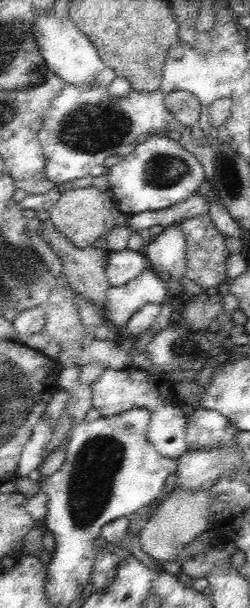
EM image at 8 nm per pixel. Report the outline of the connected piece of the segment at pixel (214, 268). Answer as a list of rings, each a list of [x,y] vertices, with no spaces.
[[[208,211],[190,217],[180,224],[184,232],[187,277],[205,290],[217,287],[226,279],[226,250],[224,234],[212,223]]]

